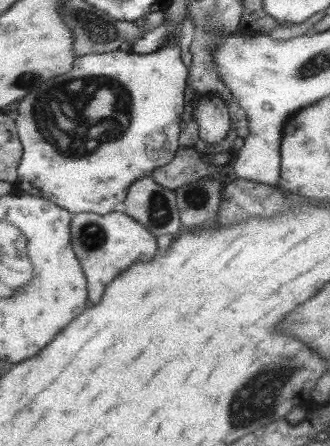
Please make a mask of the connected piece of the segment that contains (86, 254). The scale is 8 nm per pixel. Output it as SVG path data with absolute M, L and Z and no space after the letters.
M113 211L104 215L98 215L96 212L75 213L69 228L72 249L86 276L87 299L95 305L100 302L104 288L112 282L112 279L134 262L152 260L158 249L157 237L126 212Z

